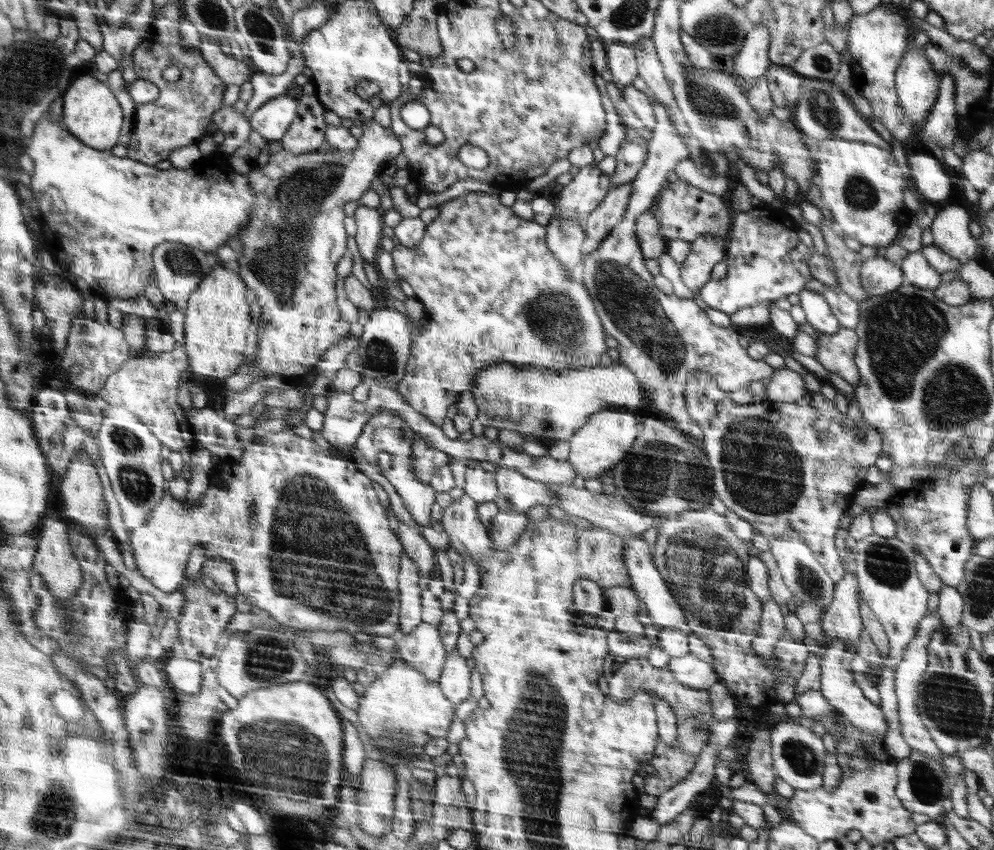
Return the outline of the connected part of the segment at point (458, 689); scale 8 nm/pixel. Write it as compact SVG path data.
M456 648L447 653L443 672L438 677L438 686L454 706L461 704L471 696L471 664Z

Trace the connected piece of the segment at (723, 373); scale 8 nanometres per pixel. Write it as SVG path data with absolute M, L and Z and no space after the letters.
M656 97L653 116L656 125L652 139L647 142L647 158L632 181L626 213L600 244L584 252L576 271L576 282L584 283L593 298L605 333L618 340L616 350L620 354L620 364L627 366L639 378L647 393L648 406L660 410L660 416L665 419L670 416L678 430L682 430L693 444L702 446L703 430L687 410L686 384L691 374L696 371L708 373L717 379L720 389L731 393L772 376L775 369L746 354L738 344L734 327L716 326L694 299L681 299L674 293L664 294L655 286L653 275L644 265L646 258L634 226L644 212L650 210L675 166L681 160L691 158L679 130L672 120L668 120L666 108Z

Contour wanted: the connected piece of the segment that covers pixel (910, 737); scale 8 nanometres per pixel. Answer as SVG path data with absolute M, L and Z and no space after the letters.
M928 612L927 617L920 622L918 633L910 645L904 649L902 660L898 663L895 670L895 683L896 683L896 696L898 696L898 713L899 721L901 724L901 731L903 739L906 740L908 746L918 752L921 752L924 756L937 760L939 764L943 765L941 751L936 746L934 740L932 740L931 734L926 730L924 724L922 724L920 713L918 713L918 686L923 672L927 667L927 646L930 644L930 636L942 626L940 621L940 615L938 612Z

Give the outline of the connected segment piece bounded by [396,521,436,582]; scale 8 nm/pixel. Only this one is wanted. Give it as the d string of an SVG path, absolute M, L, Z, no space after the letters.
M400 521L396 536L402 545L403 554L416 562L419 578L422 578L419 581L427 582L423 581L423 579L430 580L436 567L434 563L436 551L432 549L418 529L405 525Z

